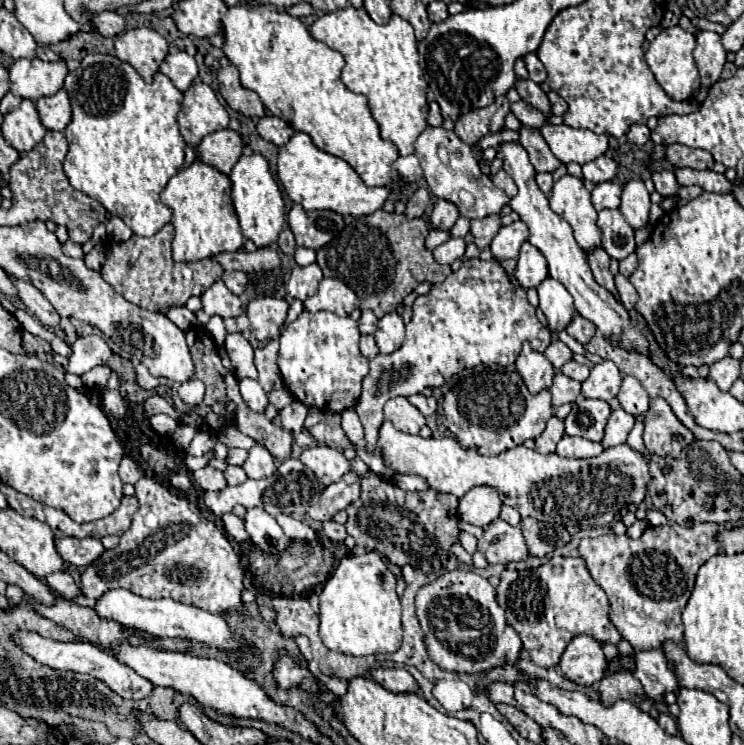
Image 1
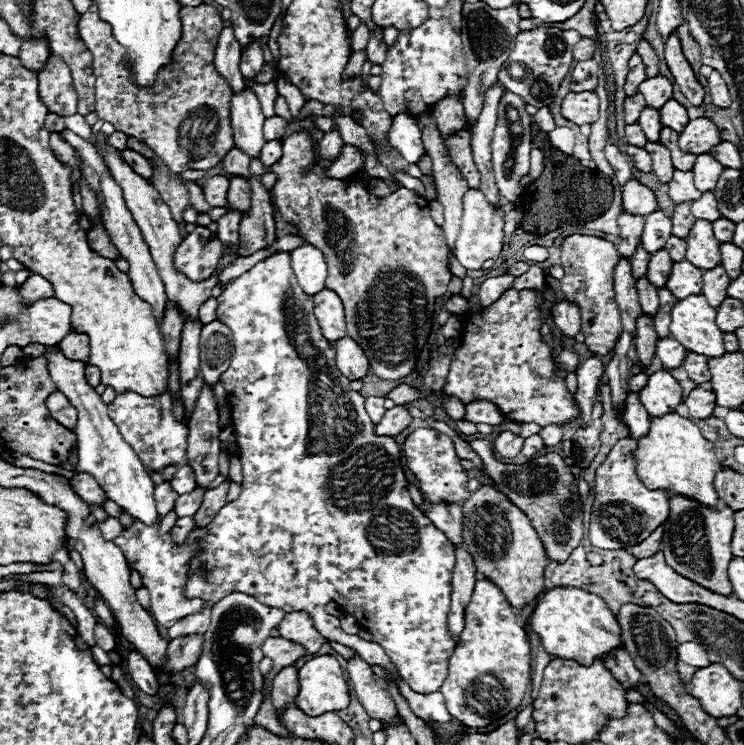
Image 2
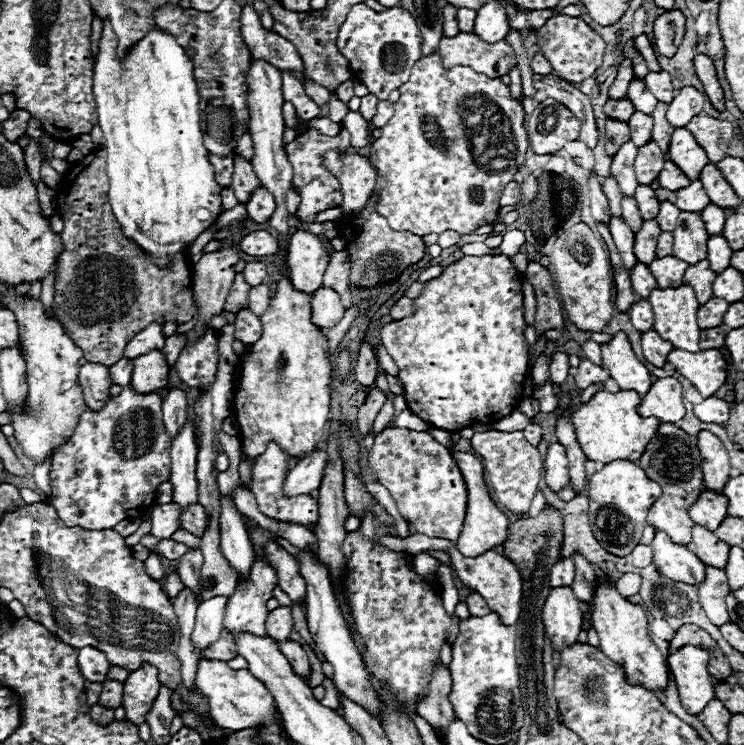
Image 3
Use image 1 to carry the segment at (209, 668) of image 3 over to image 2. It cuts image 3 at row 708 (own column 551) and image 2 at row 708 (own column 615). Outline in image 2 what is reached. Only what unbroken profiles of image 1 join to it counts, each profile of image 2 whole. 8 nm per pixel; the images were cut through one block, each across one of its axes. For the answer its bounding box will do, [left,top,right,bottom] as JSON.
[294,654,350,716]

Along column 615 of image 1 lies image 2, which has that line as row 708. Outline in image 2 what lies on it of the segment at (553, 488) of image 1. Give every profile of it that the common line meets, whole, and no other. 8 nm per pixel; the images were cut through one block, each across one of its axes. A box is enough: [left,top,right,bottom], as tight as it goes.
[440,580,530,728]

